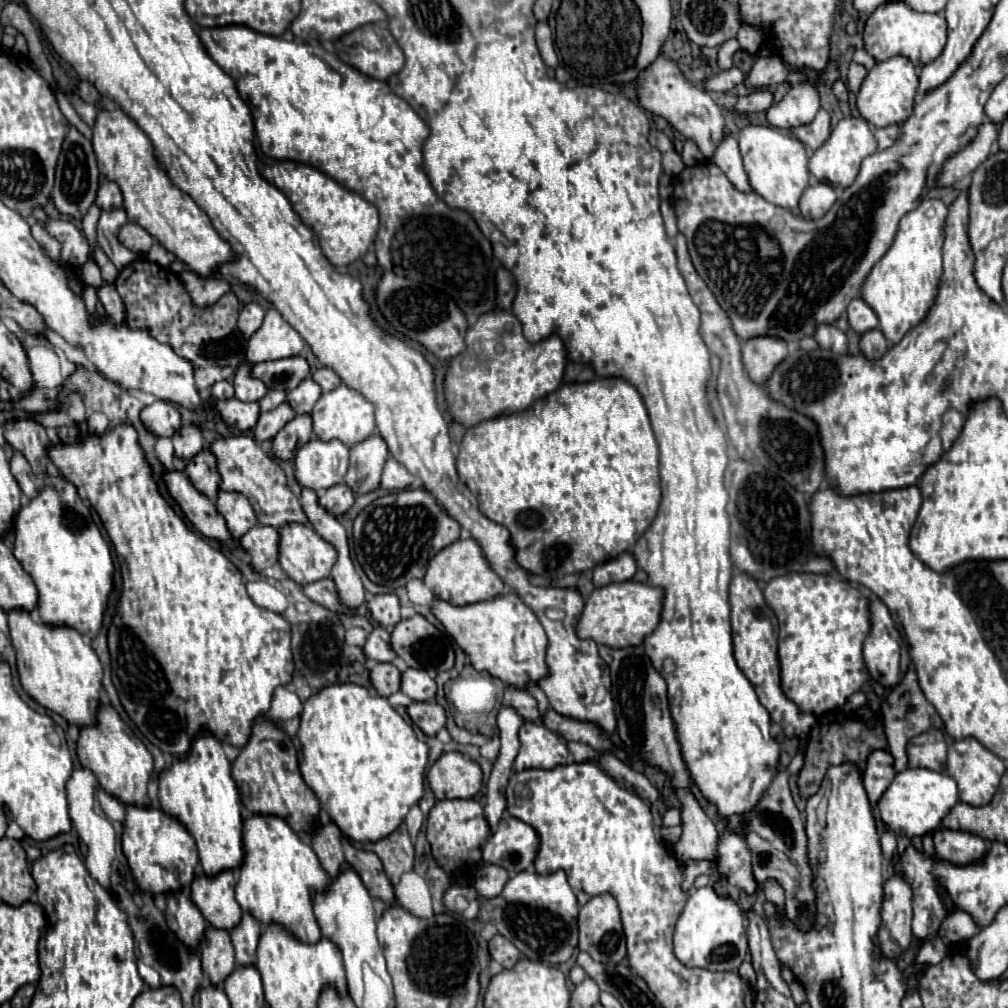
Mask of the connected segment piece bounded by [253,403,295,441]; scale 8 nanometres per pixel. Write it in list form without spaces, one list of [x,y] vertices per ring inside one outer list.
[[[281,403],[277,409],[273,409],[273,411],[267,411],[267,413],[261,413],[259,415],[259,421],[257,421],[257,425],[255,425],[255,431],[253,431],[253,435],[255,435],[255,439],[257,441],[269,441],[269,439],[273,439],[277,433],[279,433],[279,429],[287,423],[287,421],[291,421],[295,417],[295,413],[293,413],[293,409],[287,405],[287,403]]]

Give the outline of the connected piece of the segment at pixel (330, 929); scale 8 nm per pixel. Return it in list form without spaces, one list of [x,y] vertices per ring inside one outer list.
[[[345,865],[343,871],[339,873],[339,877],[329,885],[329,891],[315,895],[313,909],[315,909],[315,917],[317,917],[317,923],[321,927],[321,933],[327,935],[327,939],[331,939],[341,949],[343,965],[345,965],[345,973],[347,973],[349,997],[359,1007],[359,999],[361,999],[361,993],[359,993],[361,991],[361,965],[363,963],[373,965],[373,971],[377,975],[381,975],[383,981],[391,981],[391,975],[389,975],[387,965],[385,965],[385,957],[379,949],[377,935],[375,935],[377,919],[375,919],[373,899],[369,897],[369,893],[367,893],[365,885],[361,883],[359,875]]]

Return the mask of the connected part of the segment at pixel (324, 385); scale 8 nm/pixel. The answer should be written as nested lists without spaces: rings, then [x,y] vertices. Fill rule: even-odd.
[[[319,367],[317,371],[311,373],[311,379],[313,379],[315,383],[319,383],[323,391],[333,391],[335,387],[341,385],[341,379],[339,379],[339,377],[335,375],[335,371],[331,371],[329,367]]]

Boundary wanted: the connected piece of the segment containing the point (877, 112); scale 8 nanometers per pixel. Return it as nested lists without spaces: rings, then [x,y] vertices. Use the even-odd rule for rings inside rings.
[[[895,55],[883,63],[877,63],[865,77],[861,91],[857,93],[857,109],[863,119],[867,119],[873,127],[887,127],[891,123],[903,123],[915,105],[919,79],[915,73],[915,65],[903,57]]]

